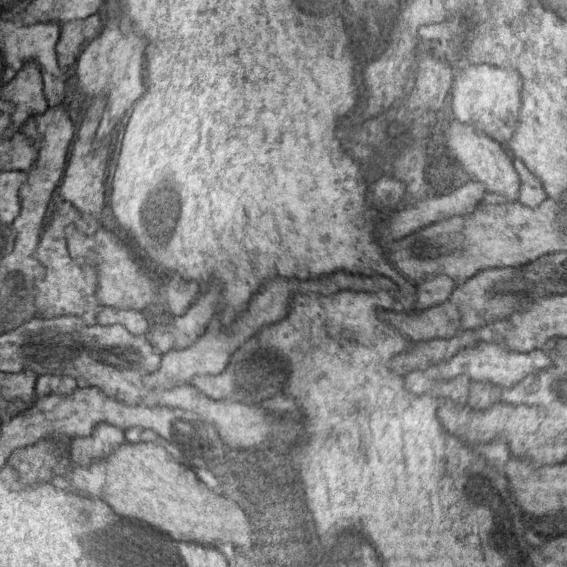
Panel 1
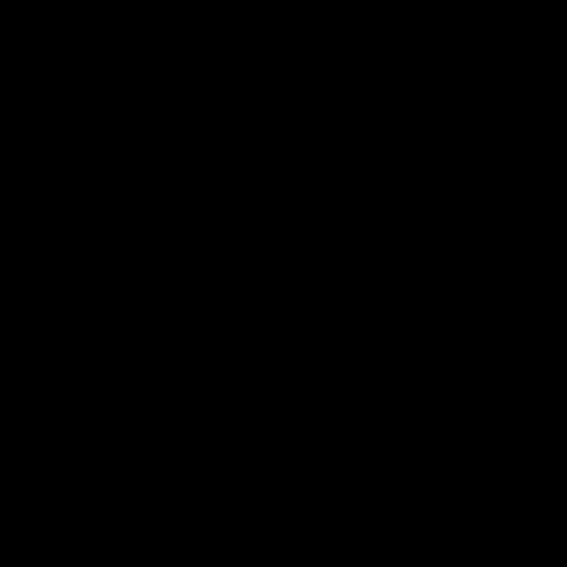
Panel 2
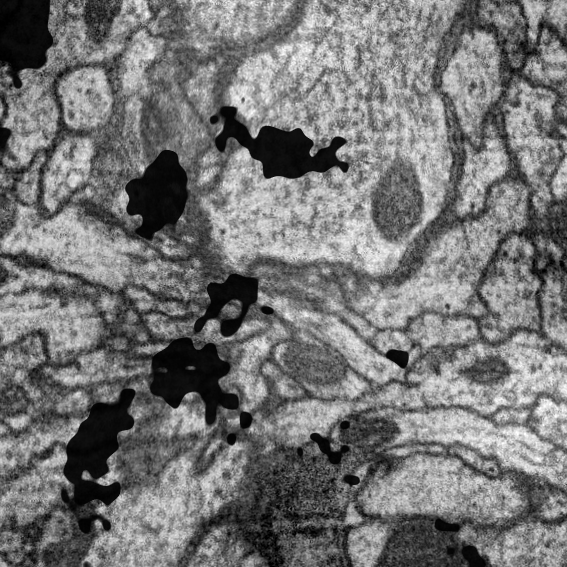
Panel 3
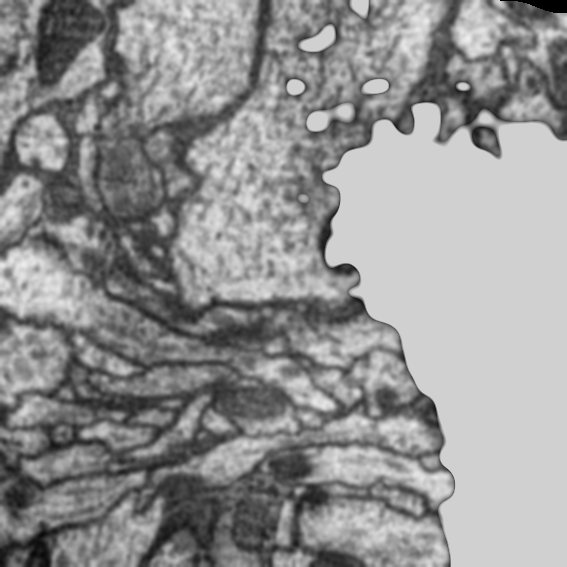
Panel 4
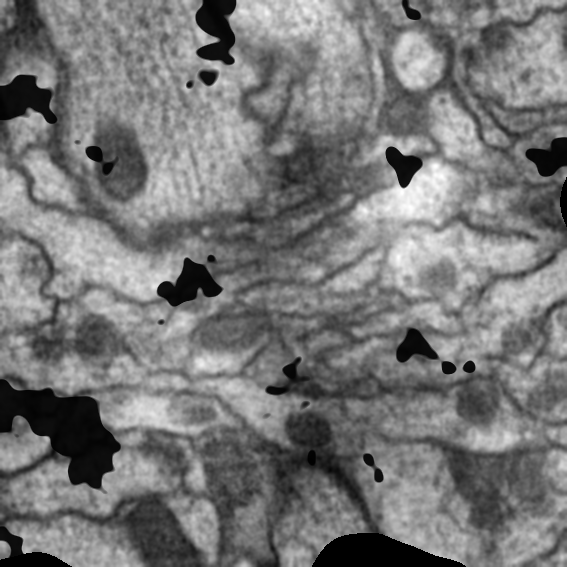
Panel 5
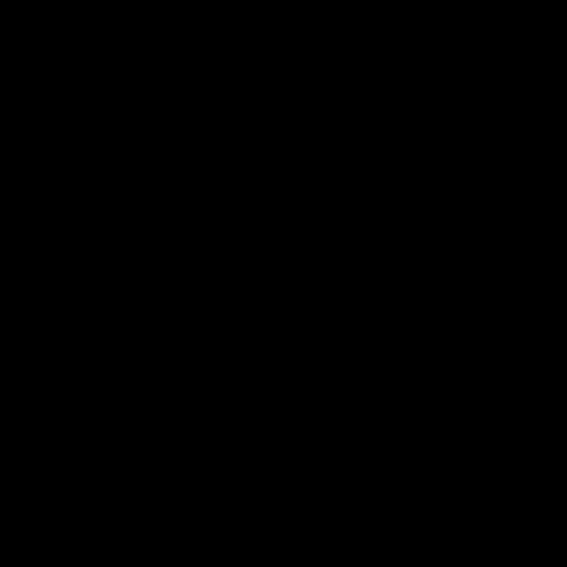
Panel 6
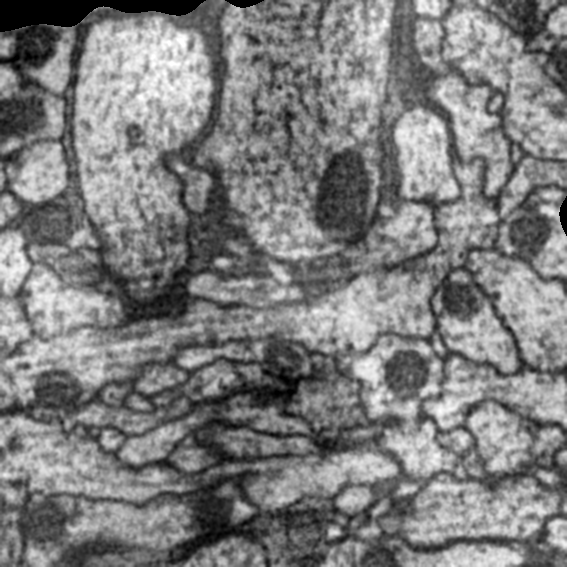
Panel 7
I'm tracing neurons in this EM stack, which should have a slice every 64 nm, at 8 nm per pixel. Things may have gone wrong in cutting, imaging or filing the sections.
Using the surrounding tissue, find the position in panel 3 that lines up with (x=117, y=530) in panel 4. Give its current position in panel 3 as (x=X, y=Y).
(x=165, y=504)

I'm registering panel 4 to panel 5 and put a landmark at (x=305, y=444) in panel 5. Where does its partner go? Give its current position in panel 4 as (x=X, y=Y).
(x=188, y=498)

